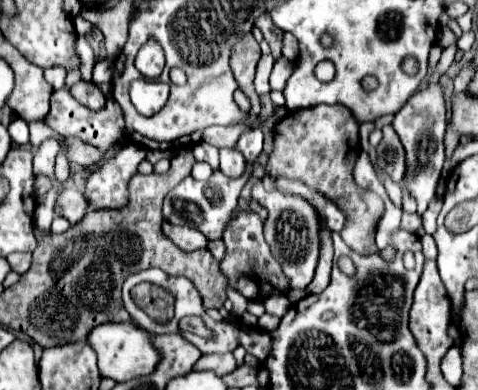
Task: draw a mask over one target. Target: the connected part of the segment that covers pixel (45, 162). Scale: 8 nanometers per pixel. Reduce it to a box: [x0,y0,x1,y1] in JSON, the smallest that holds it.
[34,139,62,191]

